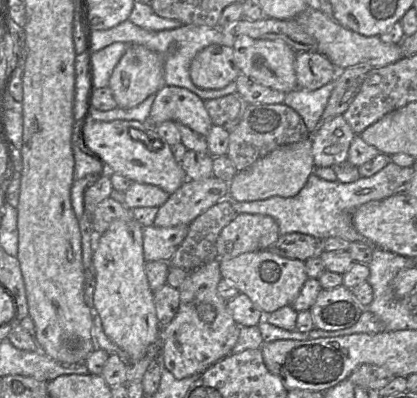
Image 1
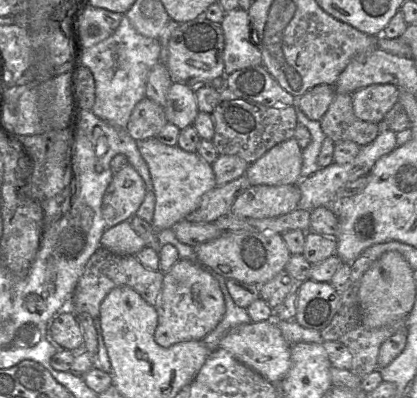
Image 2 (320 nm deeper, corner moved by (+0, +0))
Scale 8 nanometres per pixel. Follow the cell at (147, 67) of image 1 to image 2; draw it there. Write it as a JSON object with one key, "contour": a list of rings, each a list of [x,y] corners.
{"contour":[[[129,163],[115,172],[101,205],[107,228],[130,220],[143,202],[145,194],[145,182]]]}

